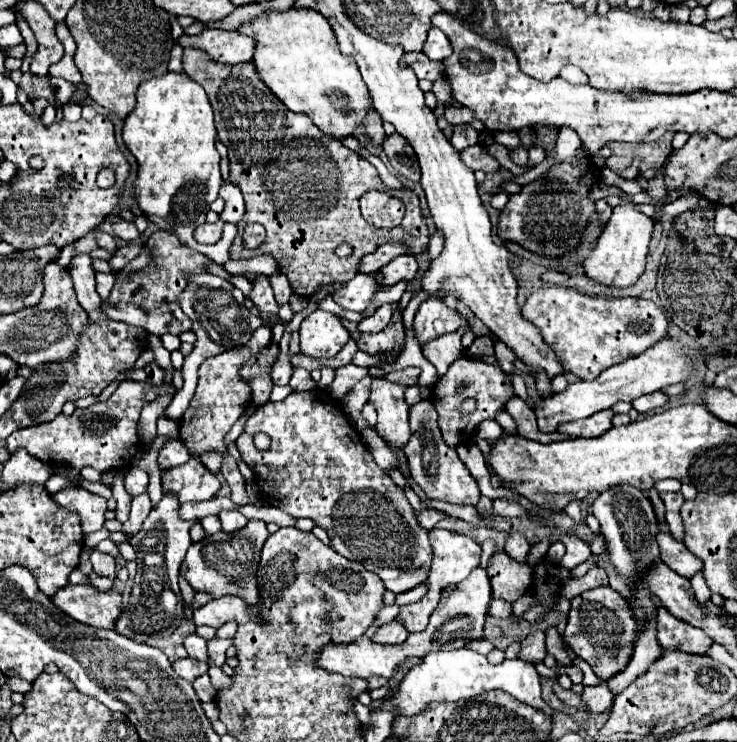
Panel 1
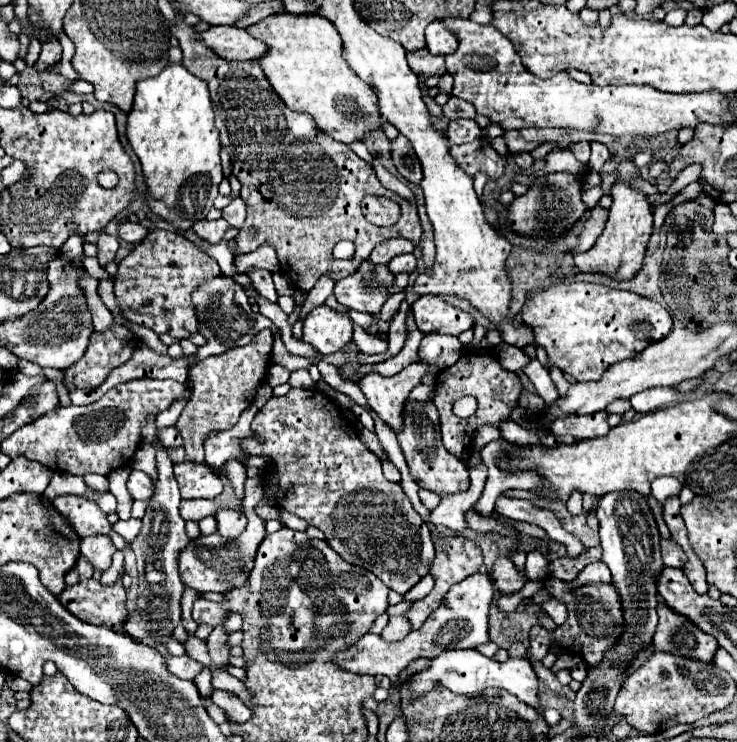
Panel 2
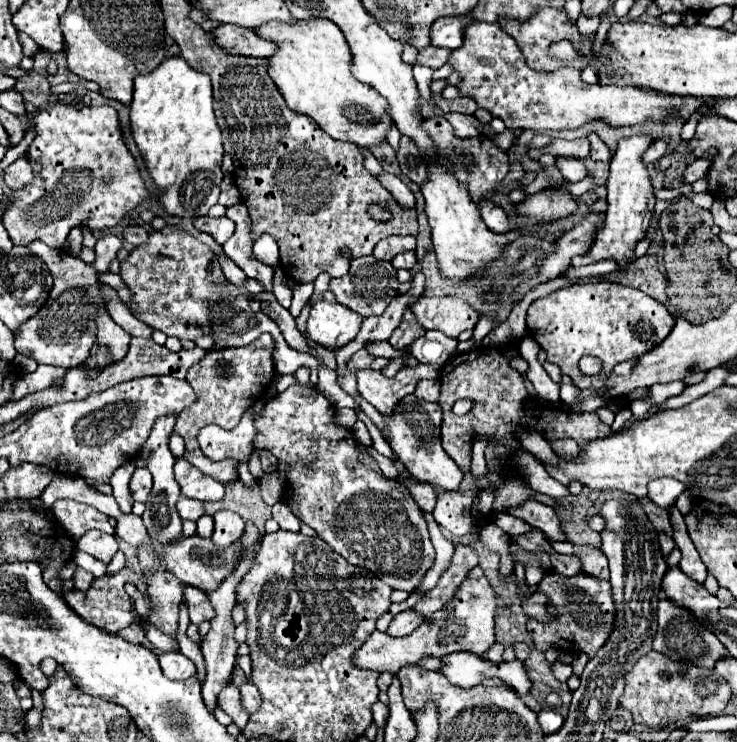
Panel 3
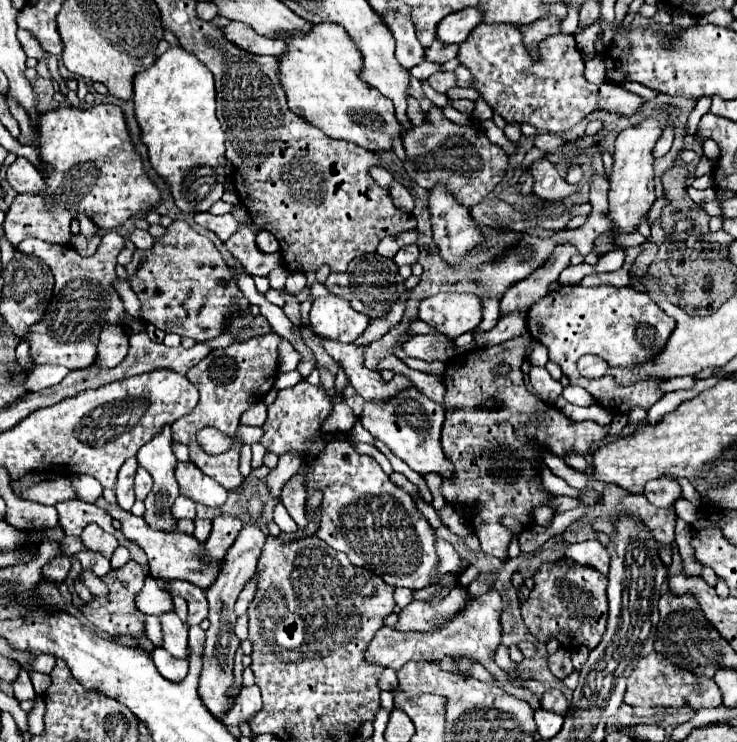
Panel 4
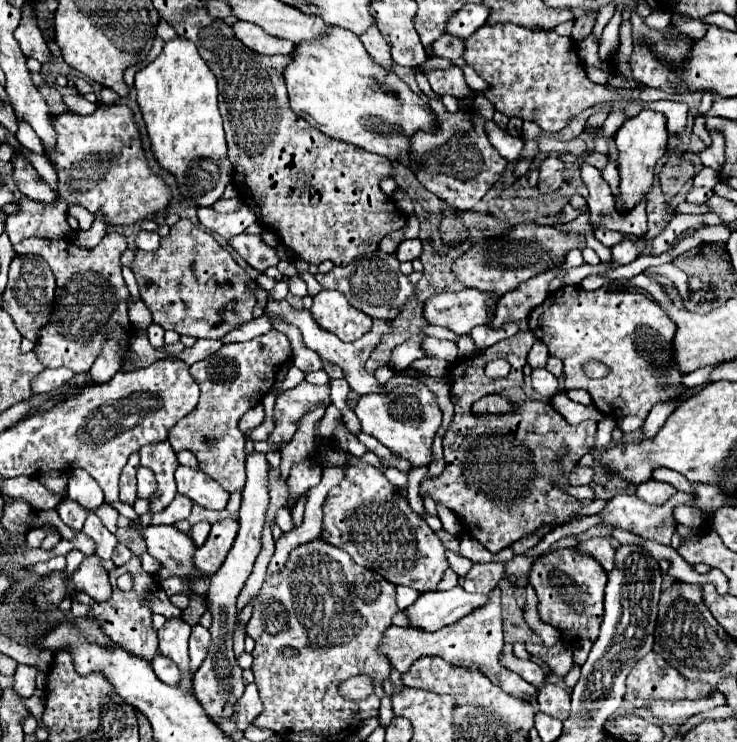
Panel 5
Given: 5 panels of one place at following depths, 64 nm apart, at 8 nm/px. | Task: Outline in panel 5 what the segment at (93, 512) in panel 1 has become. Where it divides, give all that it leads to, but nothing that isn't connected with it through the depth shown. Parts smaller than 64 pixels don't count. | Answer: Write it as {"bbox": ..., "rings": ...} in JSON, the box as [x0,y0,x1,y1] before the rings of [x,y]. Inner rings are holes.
{"bbox":[56,498,120,534],"rings":[[[66,498],[64,502],[60,502],[60,506],[56,506],[56,510],[58,510],[62,522],[64,522],[68,528],[72,528],[72,530],[76,530],[76,532],[82,530],[84,520],[86,520],[86,516],[88,516],[88,510],[84,510],[78,502],[72,502],[70,498]],[[108,504],[100,506],[100,510],[96,510],[96,514],[98,514],[98,518],[104,522],[104,526],[114,534],[114,532],[116,532],[116,520],[118,520],[120,514],[118,514],[112,506],[108,506]]]}

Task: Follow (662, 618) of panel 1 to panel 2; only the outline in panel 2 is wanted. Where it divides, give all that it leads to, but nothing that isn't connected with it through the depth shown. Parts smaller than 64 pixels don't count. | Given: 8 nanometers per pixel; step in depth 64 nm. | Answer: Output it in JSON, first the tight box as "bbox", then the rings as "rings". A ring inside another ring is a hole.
{"bbox":[652,604,718,662],"rings":[[[666,604],[658,606],[658,616],[660,622],[652,638],[656,650],[704,662],[710,662],[714,658],[714,652],[718,648],[716,638],[704,634],[696,624],[670,610]]]}

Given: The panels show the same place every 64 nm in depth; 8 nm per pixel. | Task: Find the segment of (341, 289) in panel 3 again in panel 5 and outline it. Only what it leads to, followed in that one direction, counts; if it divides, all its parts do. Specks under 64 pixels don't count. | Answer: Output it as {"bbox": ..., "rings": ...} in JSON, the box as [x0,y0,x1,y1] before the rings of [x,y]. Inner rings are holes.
{"bbox":[316,250,414,320],"rings":[[[380,250],[360,256],[354,262],[350,262],[344,268],[332,268],[328,274],[316,274],[316,280],[326,288],[326,290],[338,290],[342,292],[352,306],[368,314],[370,318],[384,318],[384,320],[394,320],[400,312],[402,306],[408,298],[414,294],[414,286],[410,284],[408,276],[404,276],[398,270],[400,262],[396,260],[394,254],[384,254]]]}

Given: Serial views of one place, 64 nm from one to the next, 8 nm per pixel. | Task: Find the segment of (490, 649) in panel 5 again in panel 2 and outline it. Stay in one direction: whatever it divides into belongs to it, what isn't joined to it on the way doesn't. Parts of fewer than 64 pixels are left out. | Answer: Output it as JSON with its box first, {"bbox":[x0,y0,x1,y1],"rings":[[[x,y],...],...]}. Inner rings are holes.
{"bbox":[332,572,494,682],"rings":[[[476,572],[468,576],[466,580],[454,584],[438,610],[430,614],[430,618],[424,622],[420,630],[410,632],[400,642],[384,642],[376,634],[364,634],[360,642],[352,644],[352,648],[336,652],[332,656],[334,662],[342,666],[342,670],[352,674],[370,674],[370,676],[388,676],[392,682],[396,682],[398,674],[416,658],[434,658],[444,650],[452,648],[476,648],[484,642],[488,642],[488,610],[494,600],[494,586],[488,574]]]}

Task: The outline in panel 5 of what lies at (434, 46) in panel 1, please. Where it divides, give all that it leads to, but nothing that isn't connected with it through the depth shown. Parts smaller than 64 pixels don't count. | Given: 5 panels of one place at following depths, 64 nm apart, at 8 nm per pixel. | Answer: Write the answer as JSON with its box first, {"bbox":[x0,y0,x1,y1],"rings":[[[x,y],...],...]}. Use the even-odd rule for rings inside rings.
{"bbox":[446,4,490,40],"rings":[[[466,4],[466,6],[462,6],[462,8],[454,14],[454,18],[448,20],[446,34],[466,40],[476,28],[480,28],[482,24],[486,24],[488,12],[490,12],[490,10],[488,10],[484,4]]]}

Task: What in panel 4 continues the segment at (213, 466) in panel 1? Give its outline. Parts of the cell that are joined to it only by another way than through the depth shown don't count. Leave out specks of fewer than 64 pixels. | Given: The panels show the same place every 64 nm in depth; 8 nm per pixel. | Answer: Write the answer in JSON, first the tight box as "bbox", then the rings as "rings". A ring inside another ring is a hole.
{"bbox":[198,425,262,454],"rings":[[[239,425],[236,432],[236,438],[240,438],[242,444],[254,444],[262,438],[262,428],[250,428],[250,426]],[[204,428],[198,434],[198,442],[202,450],[208,454],[222,454],[224,450],[232,448],[232,442],[236,442],[236,438],[228,438],[226,434],[220,434],[220,430],[216,428]]]}

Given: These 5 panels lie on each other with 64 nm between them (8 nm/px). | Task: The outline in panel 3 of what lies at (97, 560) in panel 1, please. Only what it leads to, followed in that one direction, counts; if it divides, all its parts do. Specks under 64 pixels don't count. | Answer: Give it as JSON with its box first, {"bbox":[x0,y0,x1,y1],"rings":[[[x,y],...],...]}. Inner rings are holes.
{"bbox":[78,530,118,564],"rings":[[[90,530],[78,540],[78,550],[82,550],[82,552],[94,556],[96,560],[108,564],[112,560],[112,556],[116,554],[116,550],[118,550],[118,542],[110,534]]]}

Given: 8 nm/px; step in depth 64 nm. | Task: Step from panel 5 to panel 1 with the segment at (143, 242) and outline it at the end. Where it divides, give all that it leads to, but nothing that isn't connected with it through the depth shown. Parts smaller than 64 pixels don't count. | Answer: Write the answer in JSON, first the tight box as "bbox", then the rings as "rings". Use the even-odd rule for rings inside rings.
{"bbox":[112,220,140,242],"rings":[[[120,220],[120,222],[112,224],[112,228],[114,228],[114,236],[118,236],[118,238],[122,238],[126,242],[130,242],[130,240],[134,240],[134,238],[140,236],[138,230],[136,230],[136,226],[132,222],[126,222],[126,220]]]}

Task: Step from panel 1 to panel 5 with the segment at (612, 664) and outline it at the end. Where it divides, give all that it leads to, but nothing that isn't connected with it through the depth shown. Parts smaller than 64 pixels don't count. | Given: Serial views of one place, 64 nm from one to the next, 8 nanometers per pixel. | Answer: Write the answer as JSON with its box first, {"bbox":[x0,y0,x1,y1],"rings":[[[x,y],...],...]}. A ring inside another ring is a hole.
{"bbox":[530,548,606,644],"rings":[[[564,548],[546,558],[542,556],[532,566],[530,584],[538,596],[540,620],[554,626],[560,632],[562,642],[572,644],[578,638],[594,642],[598,638],[600,622],[604,618],[606,572],[594,558],[578,554],[576,548]]]}

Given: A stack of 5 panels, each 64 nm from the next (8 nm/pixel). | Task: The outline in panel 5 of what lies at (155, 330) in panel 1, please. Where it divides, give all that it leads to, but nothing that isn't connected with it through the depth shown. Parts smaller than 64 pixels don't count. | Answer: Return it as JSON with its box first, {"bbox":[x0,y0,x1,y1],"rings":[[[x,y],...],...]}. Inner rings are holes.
{"bbox":[130,220,256,340],"rings":[[[178,220],[170,234],[160,240],[158,250],[136,250],[130,270],[136,276],[140,298],[148,306],[154,324],[164,330],[218,340],[254,318],[256,298],[246,288],[250,278],[208,232],[198,230],[190,220]]]}

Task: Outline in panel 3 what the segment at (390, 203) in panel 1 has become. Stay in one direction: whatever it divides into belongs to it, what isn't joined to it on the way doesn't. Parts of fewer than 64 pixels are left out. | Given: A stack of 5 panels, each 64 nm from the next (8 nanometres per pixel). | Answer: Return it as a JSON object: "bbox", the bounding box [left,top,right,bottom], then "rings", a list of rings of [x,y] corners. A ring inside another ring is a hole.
{"bbox":[368,204,392,222],"rings":[[[380,204],[368,206],[368,214],[370,214],[374,220],[378,220],[378,222],[386,222],[386,220],[390,220],[390,218],[392,218],[392,212],[390,212],[388,208],[380,206]]]}

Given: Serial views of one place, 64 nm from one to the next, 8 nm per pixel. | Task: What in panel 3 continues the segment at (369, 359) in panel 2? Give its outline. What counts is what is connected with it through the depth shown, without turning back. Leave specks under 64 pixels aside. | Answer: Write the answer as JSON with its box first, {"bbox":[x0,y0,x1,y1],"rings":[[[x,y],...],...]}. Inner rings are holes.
{"bbox":[388,308,426,350],"rings":[[[406,308],[406,310],[404,310],[404,316],[402,316],[402,320],[400,320],[400,324],[396,326],[396,330],[392,332],[392,336],[390,336],[388,342],[392,344],[392,348],[404,350],[404,348],[410,346],[412,340],[420,338],[420,334],[424,334],[424,332],[426,332],[426,330],[416,322],[414,314],[410,312],[410,308]]]}

